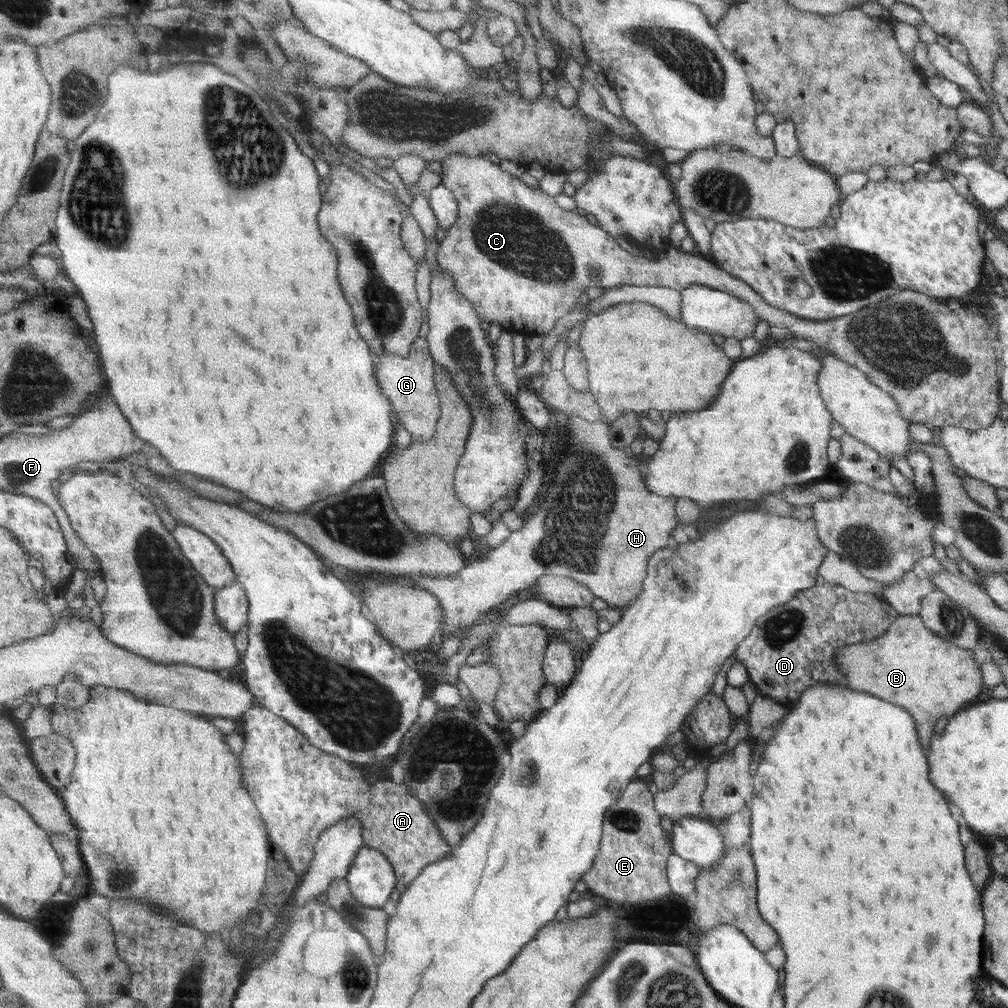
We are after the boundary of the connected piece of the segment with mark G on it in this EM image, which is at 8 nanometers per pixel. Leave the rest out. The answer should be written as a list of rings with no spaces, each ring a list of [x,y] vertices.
[[[421,336],[415,340],[407,357],[389,353],[376,357],[375,380],[378,380],[381,392],[391,400],[399,421],[415,442],[433,439],[442,415],[441,399],[435,384],[435,367],[436,362],[431,355],[427,338]]]

